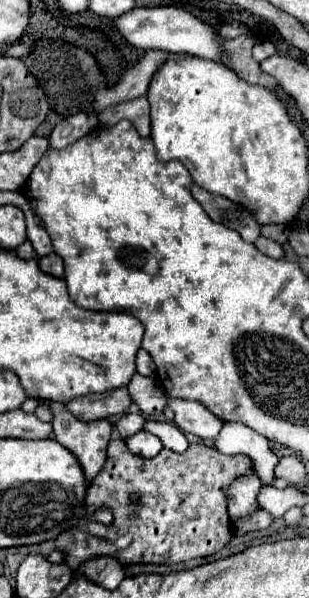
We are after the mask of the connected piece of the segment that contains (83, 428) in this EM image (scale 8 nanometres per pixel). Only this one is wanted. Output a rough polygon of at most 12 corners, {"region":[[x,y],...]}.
{"region":[[52,403],[54,437],[86,479],[106,461],[112,425],[82,423]]}

